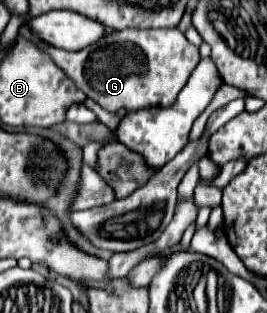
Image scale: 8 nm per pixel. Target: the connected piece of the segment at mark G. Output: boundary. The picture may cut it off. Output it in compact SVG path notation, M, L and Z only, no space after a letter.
M25 21L19 27L19 35L35 43L47 53L81 89L89 99L99 103L109 113L125 109L125 113L141 111L145 107L171 107L185 87L189 75L201 61L199 47L187 41L179 29L123 29L113 31L99 43L85 47L83 51L71 53L65 49L51 47L41 41Z

